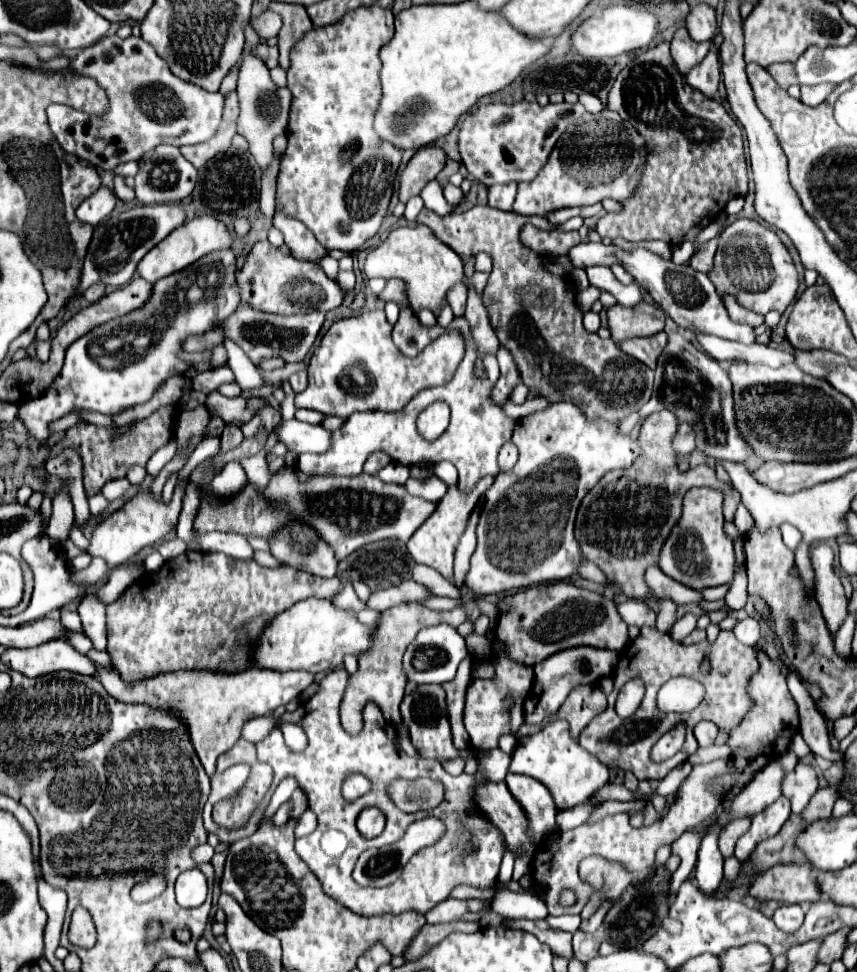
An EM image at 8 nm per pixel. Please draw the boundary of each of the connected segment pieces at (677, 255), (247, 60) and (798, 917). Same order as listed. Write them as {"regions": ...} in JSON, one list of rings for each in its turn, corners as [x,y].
{"regions":[[[[686,241],[674,247],[671,260],[678,265],[684,264],[691,258],[693,253],[693,244],[691,242]]],[[[244,52],[244,60],[238,72],[238,88],[236,88],[238,100],[240,100],[240,116],[238,116],[238,134],[246,138],[250,144],[250,154],[256,158],[262,170],[268,168],[268,164],[274,158],[274,148],[272,140],[276,136],[282,136],[288,126],[288,112],[290,112],[290,102],[292,102],[292,92],[288,88],[280,88],[272,82],[270,72],[262,60],[256,56]]],[[[784,904],[774,912],[774,924],[784,932],[796,932],[804,922],[804,910],[800,906]]]]}

